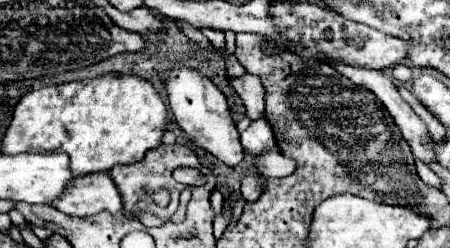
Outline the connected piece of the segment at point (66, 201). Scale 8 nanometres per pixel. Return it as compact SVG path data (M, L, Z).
M91 173L75 179L75 185L59 197L59 201L51 201L51 205L73 217L97 215L101 211L121 213L121 195L107 173Z

